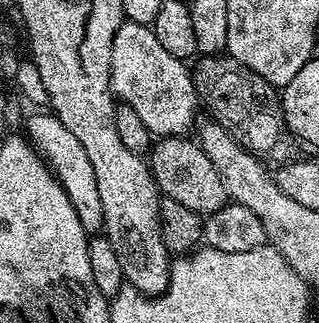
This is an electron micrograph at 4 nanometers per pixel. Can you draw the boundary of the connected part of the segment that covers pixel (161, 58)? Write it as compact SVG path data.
M122 22L113 42L115 52L115 95L121 99L126 108L139 113L139 121L143 121L145 131L153 137L181 137L194 127L197 119L197 102L199 96L197 86L193 84L190 68L182 60L171 57L163 45L159 45L159 37L155 37L152 26L143 23Z

